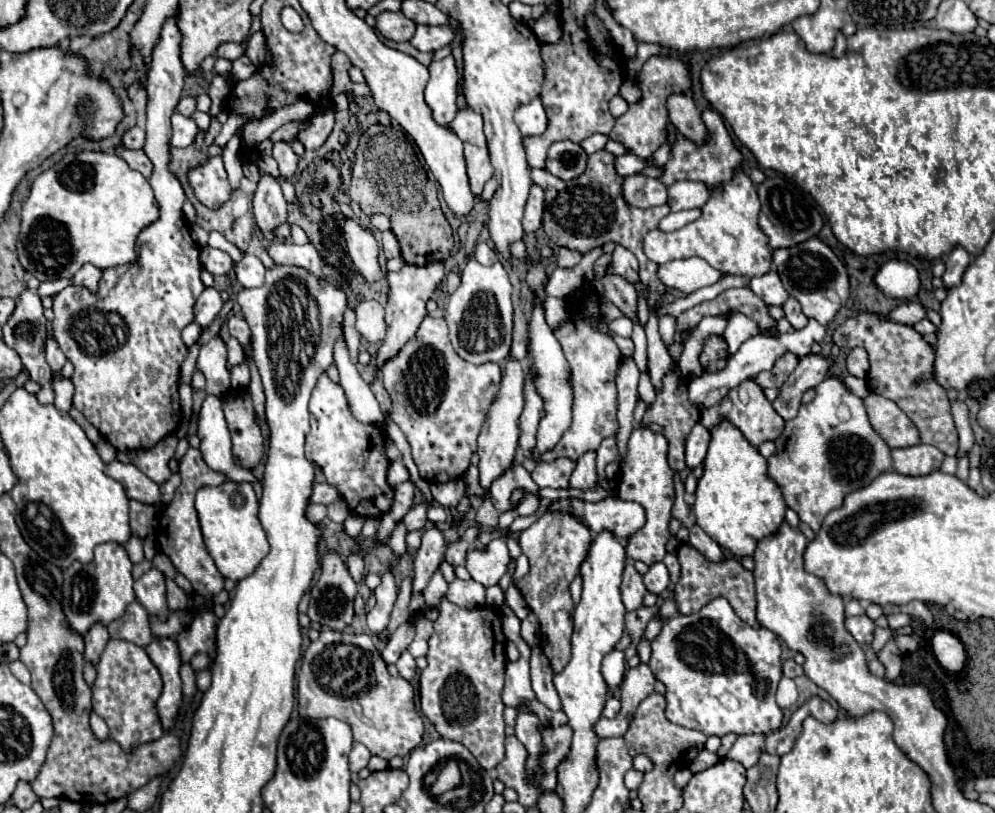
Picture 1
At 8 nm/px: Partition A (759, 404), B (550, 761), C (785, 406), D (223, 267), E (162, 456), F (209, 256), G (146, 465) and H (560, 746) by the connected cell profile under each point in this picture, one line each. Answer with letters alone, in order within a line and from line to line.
A
B H
C
D F
E G

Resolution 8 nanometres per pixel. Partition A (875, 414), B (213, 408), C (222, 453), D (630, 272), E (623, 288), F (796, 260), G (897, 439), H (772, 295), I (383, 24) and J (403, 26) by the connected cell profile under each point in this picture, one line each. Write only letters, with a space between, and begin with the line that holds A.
A G
B C
D
E
F
H
I J

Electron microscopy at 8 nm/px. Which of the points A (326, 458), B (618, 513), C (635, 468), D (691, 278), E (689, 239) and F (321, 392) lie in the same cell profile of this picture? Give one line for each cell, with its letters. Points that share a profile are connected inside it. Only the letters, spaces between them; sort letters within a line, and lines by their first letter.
A F
B
C
D
E

